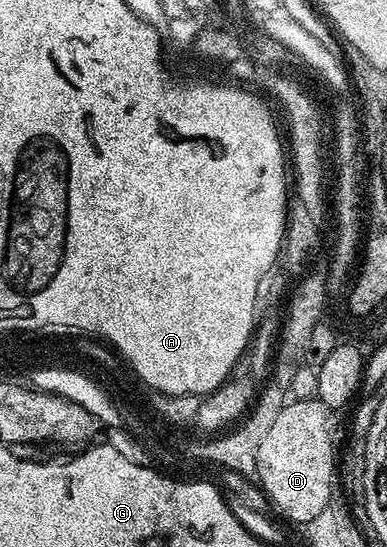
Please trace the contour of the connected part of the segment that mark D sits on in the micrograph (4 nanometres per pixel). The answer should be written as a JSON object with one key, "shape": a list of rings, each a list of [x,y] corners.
{"shape":[[[318,398],[284,403],[269,434],[261,441],[261,450],[257,450],[255,471],[266,499],[268,496],[279,507],[281,515],[299,526],[307,525],[322,513],[330,488],[337,480],[335,416],[333,409]]]}

